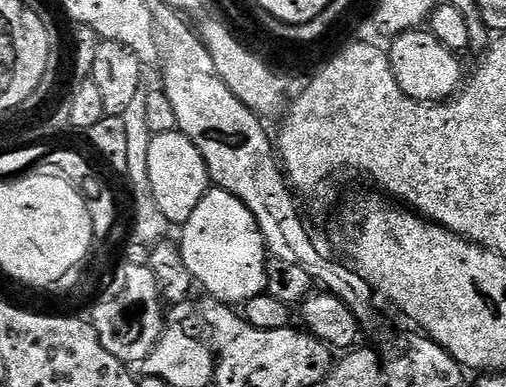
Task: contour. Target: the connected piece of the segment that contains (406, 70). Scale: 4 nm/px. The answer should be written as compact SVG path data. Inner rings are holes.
M418 28L396 35L387 46L389 63L395 72L395 80L407 96L417 102L444 102L453 97L462 85L461 62L456 53L448 50L428 29Z

